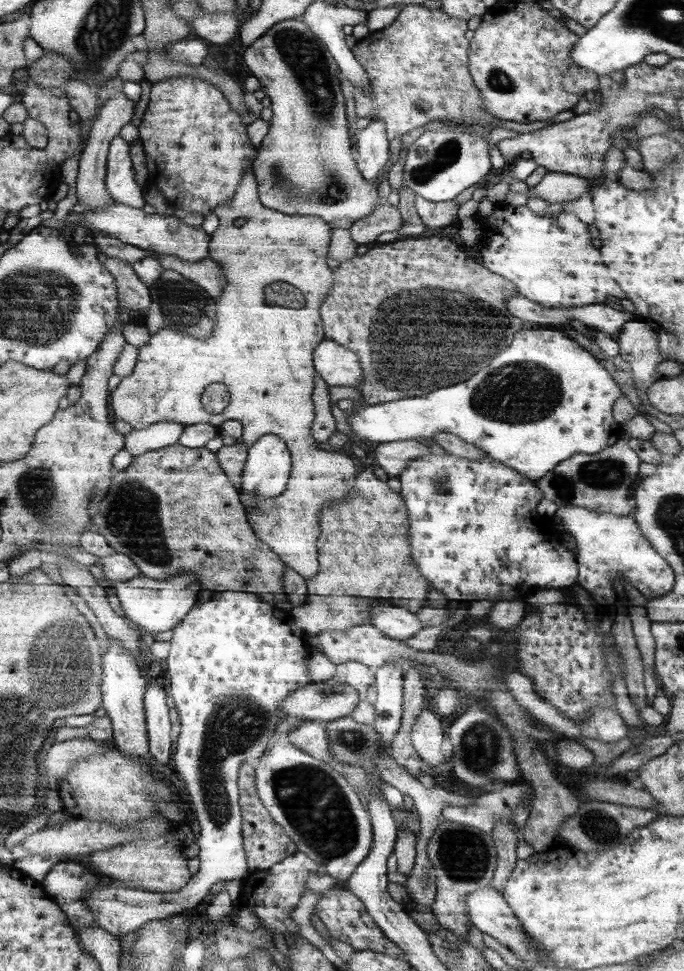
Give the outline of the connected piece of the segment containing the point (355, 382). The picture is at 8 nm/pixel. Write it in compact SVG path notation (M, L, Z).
M325 340L315 350L315 368L329 386L361 386L365 382L365 370L361 358L347 346Z

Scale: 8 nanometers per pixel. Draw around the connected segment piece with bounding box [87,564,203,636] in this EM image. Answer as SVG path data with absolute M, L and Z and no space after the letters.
M97 564L89 566L87 570L97 578L97 582L107 582L111 588L117 588L117 596L127 614L127 620L133 622L143 634L149 634L149 636L155 636L167 630L173 632L177 624L183 622L189 616L189 612L195 608L199 600L199 592L203 590L203 586L197 582L195 572L183 572L171 580L151 580L147 576L139 576L137 580L113 582L105 576L105 570L99 568Z

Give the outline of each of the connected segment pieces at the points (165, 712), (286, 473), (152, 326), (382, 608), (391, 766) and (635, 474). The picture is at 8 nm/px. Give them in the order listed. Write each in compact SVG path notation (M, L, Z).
M149 682L147 686L147 728L151 738L151 754L157 764L169 764L173 756L173 736L171 736L171 716L167 706L169 692L161 684Z
M267 436L249 448L245 480L241 492L263 496L265 500L283 496L293 474L293 454L287 440Z
M169 268L169 270L165 270L161 274L161 280L157 280L151 286L151 294L153 294L155 302L147 310L145 326L151 330L153 336L157 332L161 332L161 330L167 330L167 328L173 328L173 330L179 330L179 332L183 332L187 336L193 336L199 342L207 342L207 340L211 340L215 336L219 298L211 296L209 290L199 286L195 280L189 280L181 272Z
M375 600L375 604L371 604L371 612L373 626L389 634L389 638L393 640L409 640L419 634L419 630L427 628L427 624L421 622L415 612L399 608L387 600Z
M351 716L343 718L343 720L337 720L337 722L331 722L327 724L327 730L331 734L331 746L333 746L333 754L337 760L349 764L349 766L363 766L367 768L369 772L377 770L389 784L397 786L399 790L403 790L407 796L413 798L415 806L417 806L417 812L419 812L419 820L421 820L421 834L419 834L419 844L417 844L417 866L413 870L413 874L409 876L407 880L407 894L413 902L417 904L423 904L423 906L429 906L433 908L433 904L437 902L437 892L439 892L439 876L437 876L437 870L435 870L435 864L431 860L431 854L429 854L429 848L431 848L431 840L437 836L437 830L441 826L439 818L443 816L445 808L449 806L473 806L477 802L475 796L465 796L465 794L459 794L455 788L451 788L445 780L441 780L441 784L437 784L435 788L427 788L417 776L413 776L405 766L401 766L389 752L383 752L383 740L377 732L375 726L369 726L369 724L359 724L355 722Z
M623 436L615 446L599 454L575 454L569 460L563 460L553 472L537 480L537 486L543 490L547 500L553 500L559 508L565 506L583 506L595 512L611 512L617 516L631 516L633 506L629 498L635 496L637 484L641 480L641 464L645 462L641 454L631 446L633 436Z

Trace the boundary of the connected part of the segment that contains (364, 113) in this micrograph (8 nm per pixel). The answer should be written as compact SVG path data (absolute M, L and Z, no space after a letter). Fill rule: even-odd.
M409 4L397 18L397 22L381 32L371 32L367 38L359 40L353 46L353 54L361 62L371 86L373 94L363 92L361 88L353 86L353 98L355 98L355 116L361 118L373 118L379 116L387 122L387 134L389 140L401 138L403 134L421 128L429 124L431 120L453 120L457 126L483 126L485 130L495 130L497 122L501 118L493 116L485 108L485 100L481 98L481 88L475 84L475 78L471 76L471 40L467 34L467 20L459 20L449 16L445 10L427 10L421 8L421 4Z

